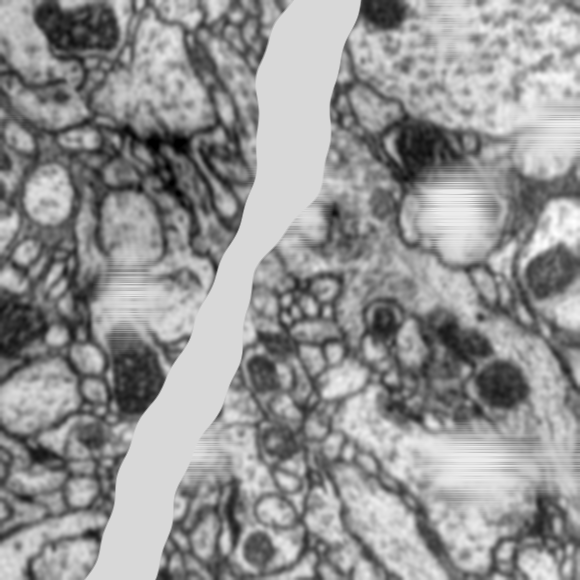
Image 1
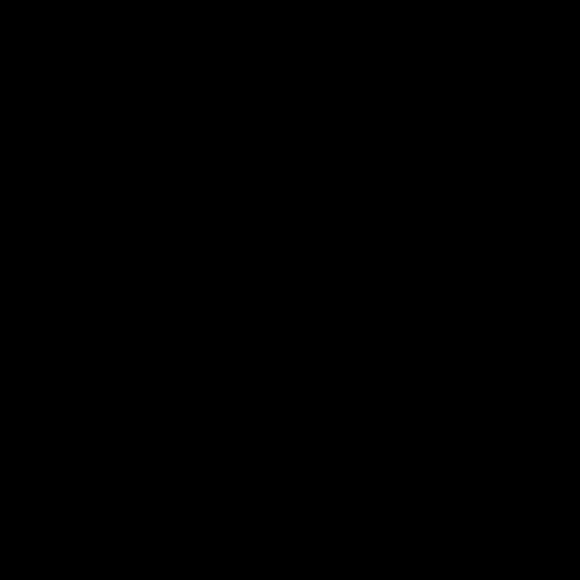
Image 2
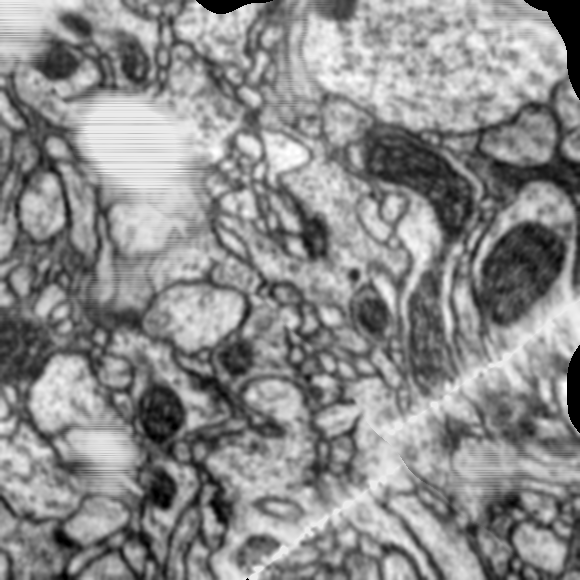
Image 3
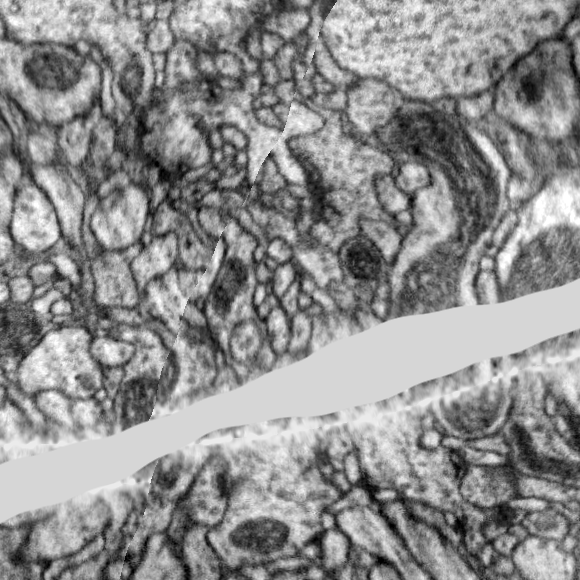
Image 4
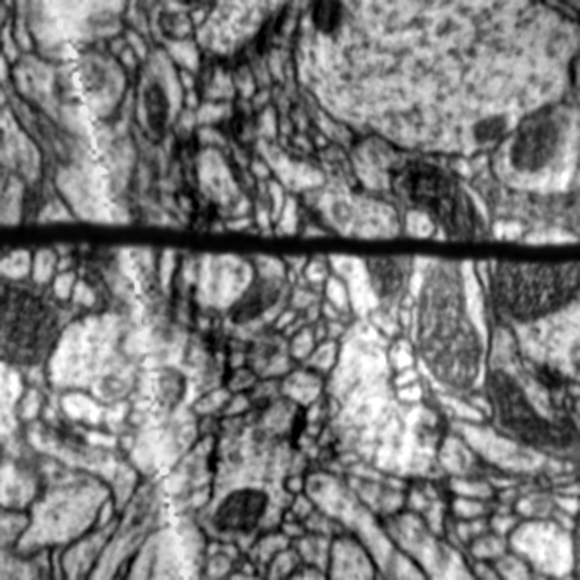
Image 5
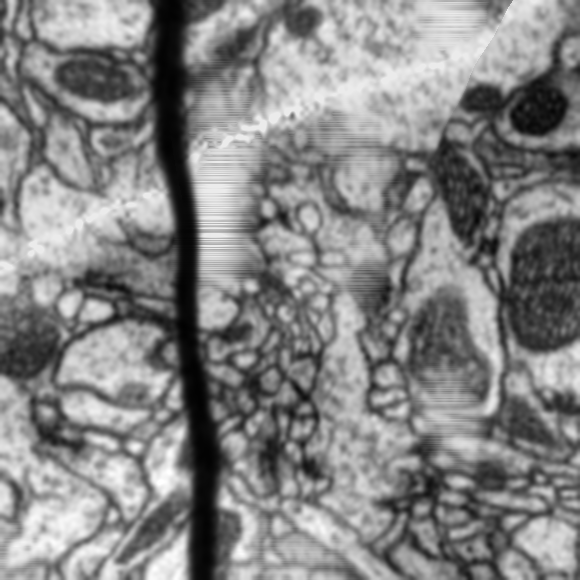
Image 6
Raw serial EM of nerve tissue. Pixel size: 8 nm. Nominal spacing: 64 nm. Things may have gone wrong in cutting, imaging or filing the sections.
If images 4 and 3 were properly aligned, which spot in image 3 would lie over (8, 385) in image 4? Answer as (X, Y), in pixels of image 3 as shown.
(29, 417)

